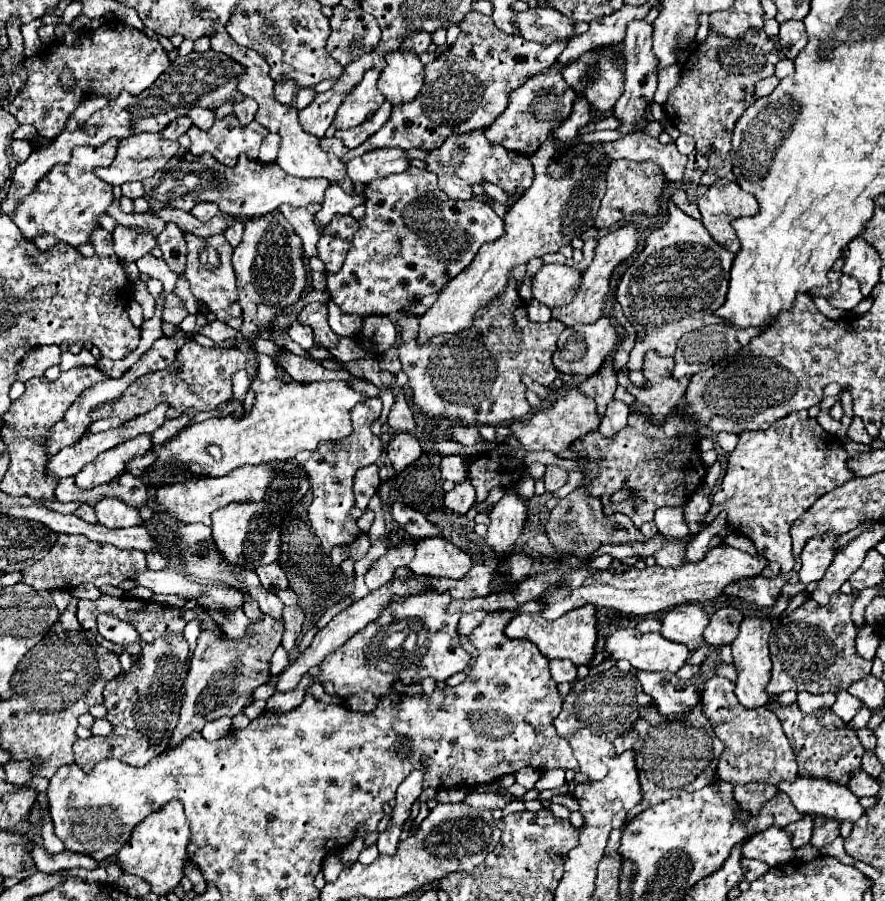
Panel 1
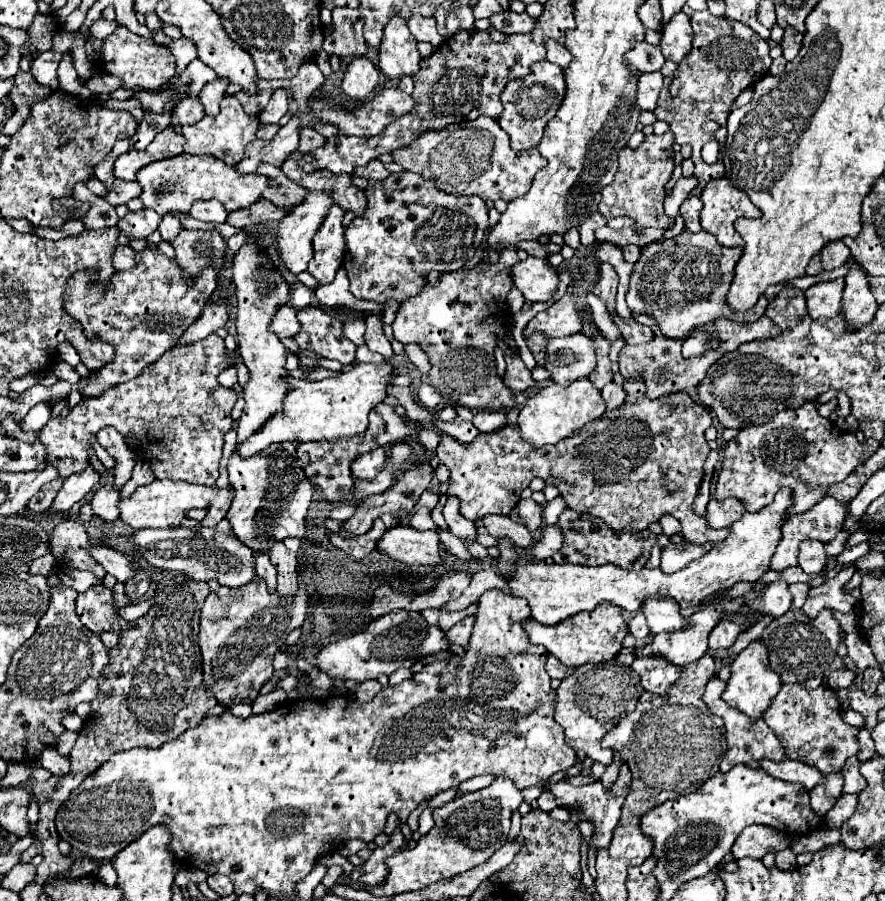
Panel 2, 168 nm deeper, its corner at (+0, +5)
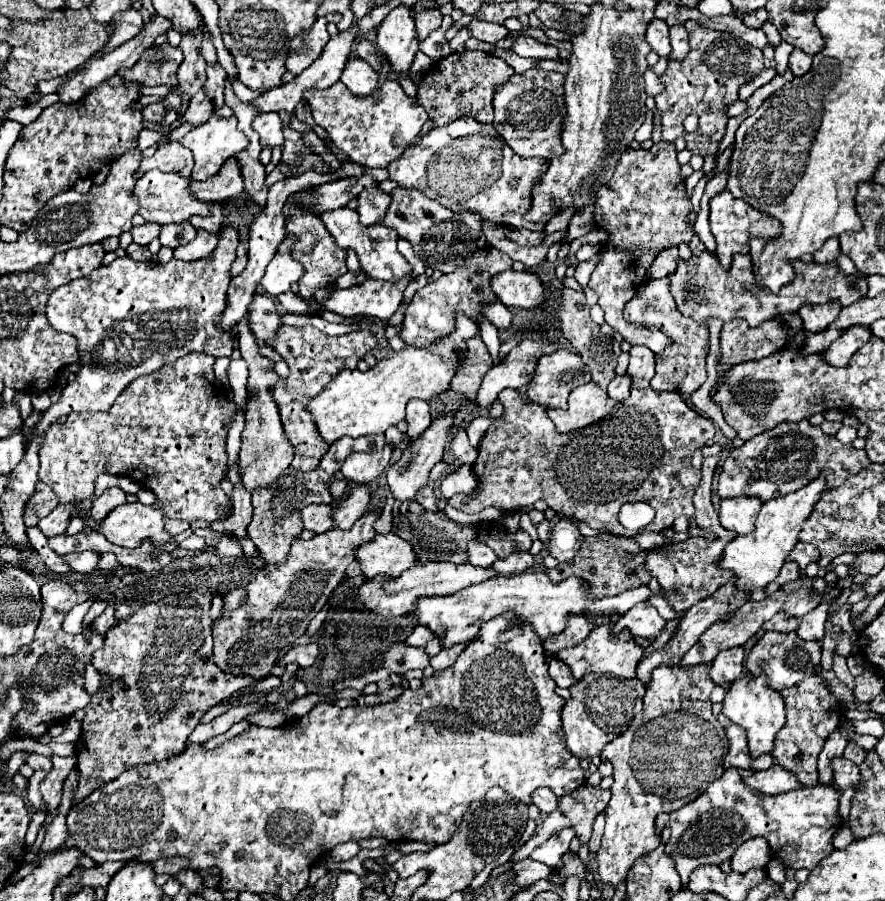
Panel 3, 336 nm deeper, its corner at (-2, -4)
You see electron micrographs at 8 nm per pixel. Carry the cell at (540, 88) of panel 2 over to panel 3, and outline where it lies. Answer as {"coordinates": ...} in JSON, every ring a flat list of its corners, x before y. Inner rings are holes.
{"coordinates":[[527,70,523,74,511,76,509,82,501,84,493,98,495,108,495,130,505,138,505,142,515,150,515,154,531,158,553,158,563,154,559,130,565,116,563,102,563,74,547,70]]}

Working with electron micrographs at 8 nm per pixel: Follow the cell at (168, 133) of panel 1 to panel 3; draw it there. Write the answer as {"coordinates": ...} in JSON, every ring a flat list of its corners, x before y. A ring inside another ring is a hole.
{"coordinates":[[197,92,189,100,189,108,181,114,181,120,183,120,183,124,201,126,201,124,205,124,205,120,209,120,211,114,213,114,213,104,207,100,205,92]]}

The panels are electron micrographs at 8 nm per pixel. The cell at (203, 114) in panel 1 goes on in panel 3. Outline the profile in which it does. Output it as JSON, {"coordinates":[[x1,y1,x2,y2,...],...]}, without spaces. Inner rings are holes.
{"coordinates":[[219,64,207,66,207,82,205,82,203,90,215,108,221,108,225,104,225,100,223,100,225,82,227,82,227,72]]}

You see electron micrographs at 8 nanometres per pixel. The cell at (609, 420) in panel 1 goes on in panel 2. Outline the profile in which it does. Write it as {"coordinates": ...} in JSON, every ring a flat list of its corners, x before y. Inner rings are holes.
{"coordinates":[[607,383,603,389,601,389,601,395,605,399,605,405,607,409,613,409,613,407,621,407,621,403,625,401,625,389,615,385,615,383]]}

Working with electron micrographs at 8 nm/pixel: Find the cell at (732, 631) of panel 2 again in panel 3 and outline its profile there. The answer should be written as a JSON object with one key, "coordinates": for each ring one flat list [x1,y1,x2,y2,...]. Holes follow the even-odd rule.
{"coordinates":[[727,648,717,654,717,658,711,662,711,680,715,684,729,684,743,676,743,648]]}

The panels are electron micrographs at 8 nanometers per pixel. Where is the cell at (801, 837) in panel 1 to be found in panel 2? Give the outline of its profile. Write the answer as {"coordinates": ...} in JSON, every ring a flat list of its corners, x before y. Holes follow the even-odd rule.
{"coordinates":[[783,849,777,853,777,867,783,871,793,871,797,867,797,861,791,849]]}

